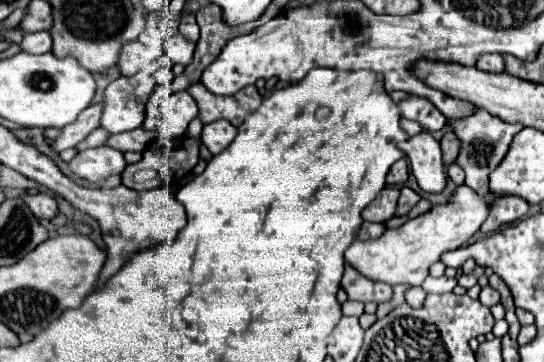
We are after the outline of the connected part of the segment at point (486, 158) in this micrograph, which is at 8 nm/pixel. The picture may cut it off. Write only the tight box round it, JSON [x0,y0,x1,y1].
[446,110,522,192]

